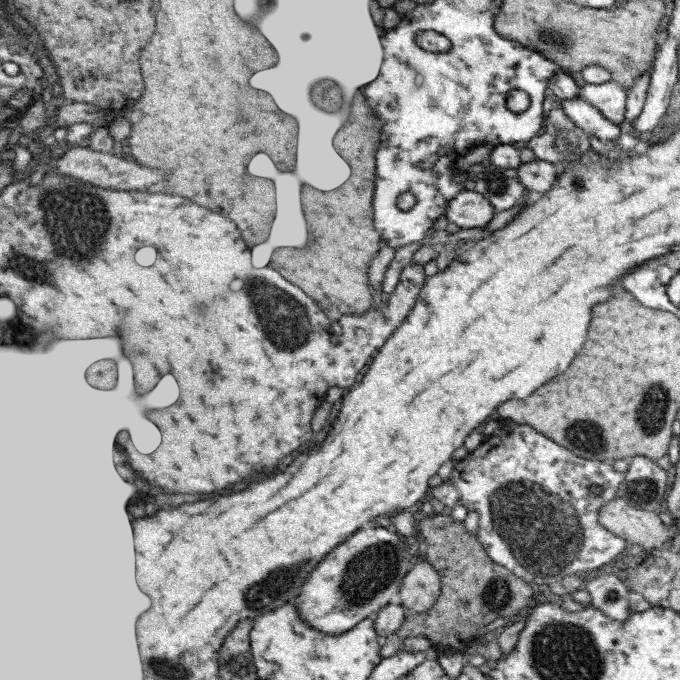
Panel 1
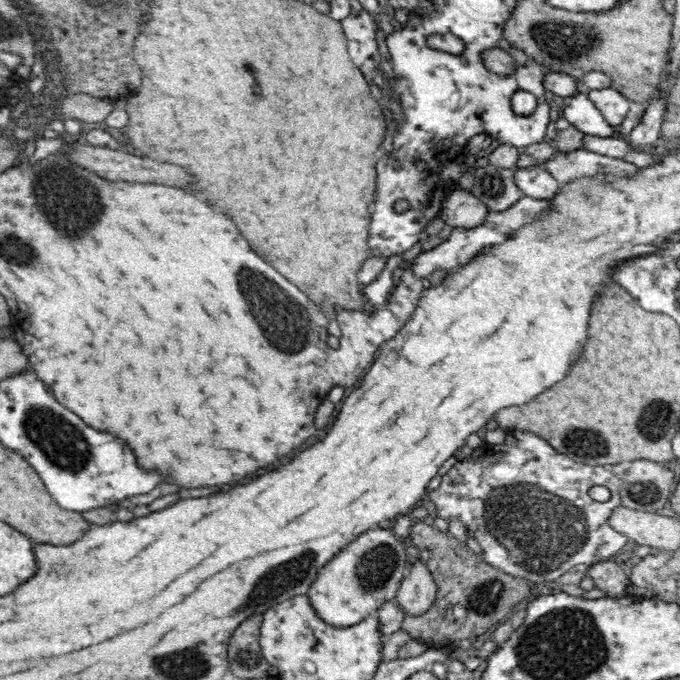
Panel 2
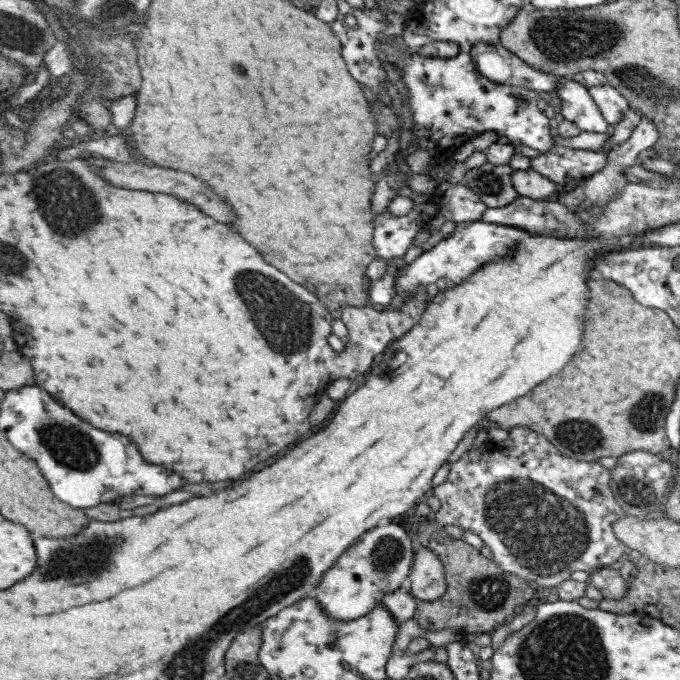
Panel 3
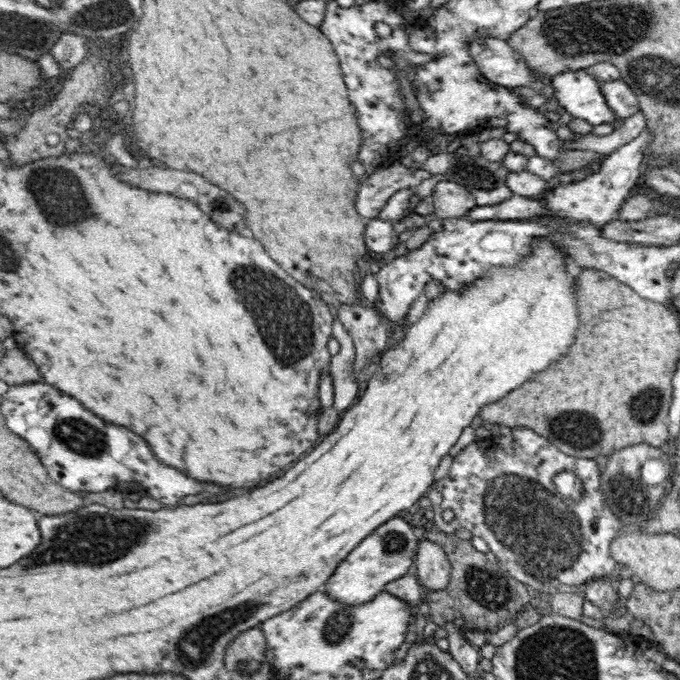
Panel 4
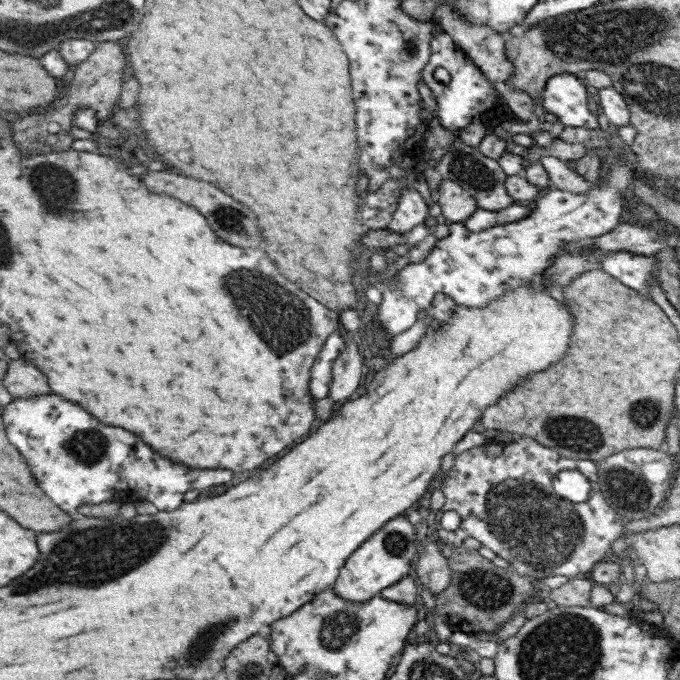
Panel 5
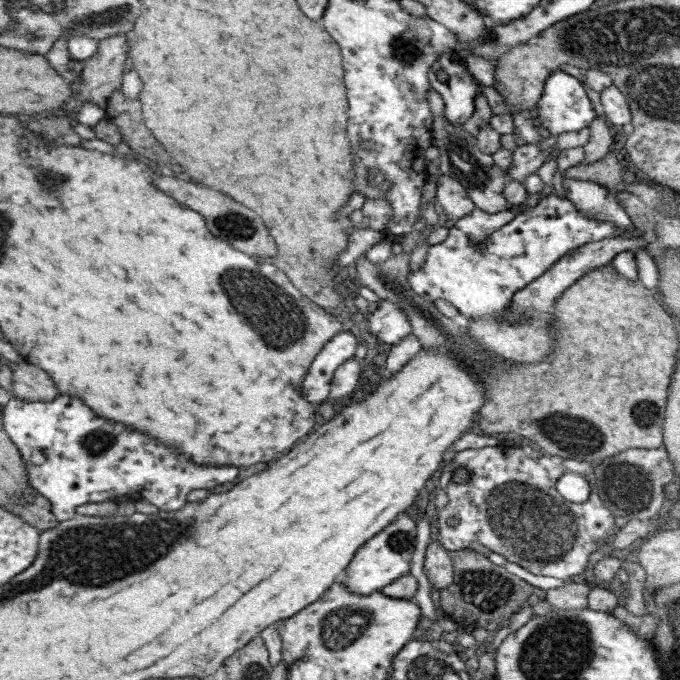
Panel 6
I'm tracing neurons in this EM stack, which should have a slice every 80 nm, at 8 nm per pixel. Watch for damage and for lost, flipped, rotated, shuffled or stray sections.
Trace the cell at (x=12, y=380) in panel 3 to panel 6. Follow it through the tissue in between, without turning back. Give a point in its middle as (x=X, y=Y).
(x=32, y=384)

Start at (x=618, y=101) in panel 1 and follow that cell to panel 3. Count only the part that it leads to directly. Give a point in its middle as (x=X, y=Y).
(x=613, y=107)

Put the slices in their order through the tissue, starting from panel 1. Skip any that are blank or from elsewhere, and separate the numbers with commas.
1, 2, 3, 4, 5, 6

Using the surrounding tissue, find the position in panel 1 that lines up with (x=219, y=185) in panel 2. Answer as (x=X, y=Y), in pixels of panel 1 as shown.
(x=220, y=191)

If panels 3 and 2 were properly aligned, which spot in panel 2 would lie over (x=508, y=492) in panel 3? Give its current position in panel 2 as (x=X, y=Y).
(x=507, y=495)

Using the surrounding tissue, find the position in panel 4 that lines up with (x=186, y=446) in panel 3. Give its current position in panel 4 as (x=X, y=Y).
(x=192, y=454)

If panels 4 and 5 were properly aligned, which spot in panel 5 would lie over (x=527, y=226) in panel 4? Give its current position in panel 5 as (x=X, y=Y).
(x=531, y=230)

